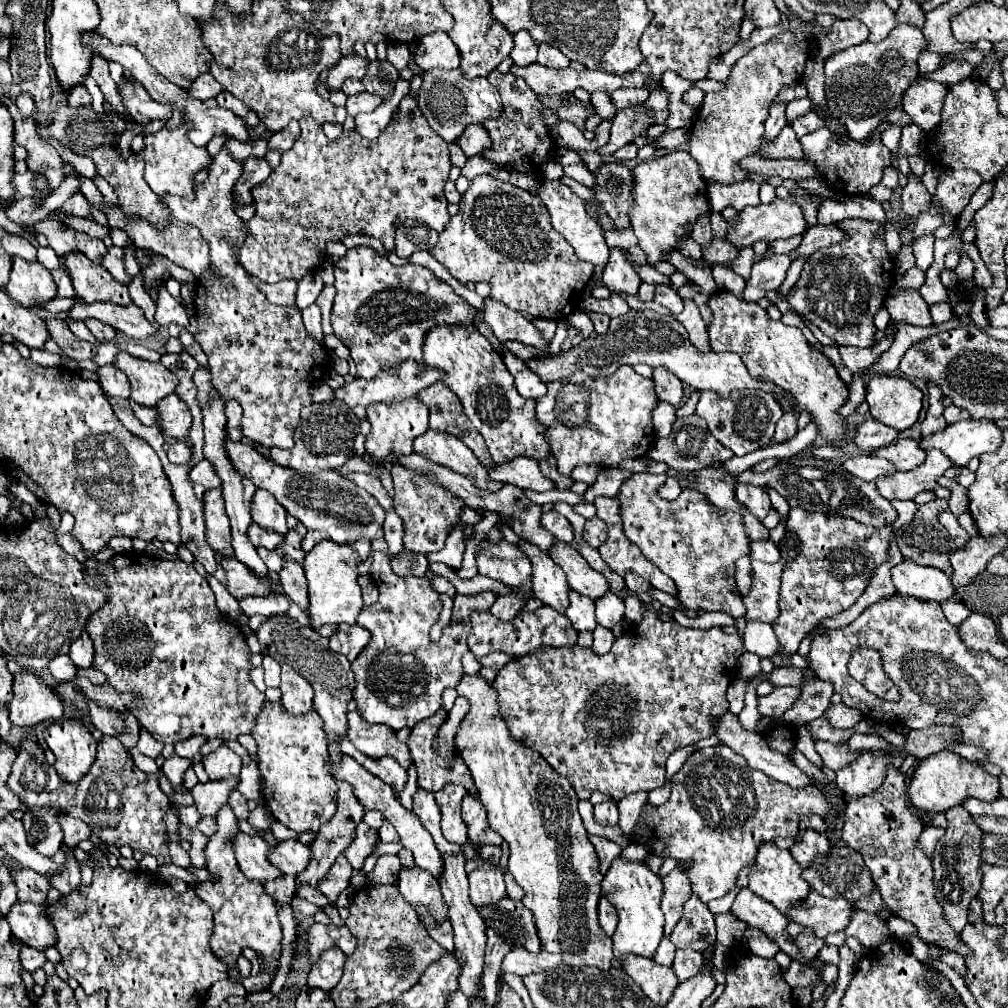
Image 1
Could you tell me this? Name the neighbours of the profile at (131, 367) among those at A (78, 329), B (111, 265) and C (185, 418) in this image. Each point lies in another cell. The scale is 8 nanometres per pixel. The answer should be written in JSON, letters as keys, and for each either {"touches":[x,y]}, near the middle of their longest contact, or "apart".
{"A":"apart","B":"apart","C":{"touches":[164,397]}}

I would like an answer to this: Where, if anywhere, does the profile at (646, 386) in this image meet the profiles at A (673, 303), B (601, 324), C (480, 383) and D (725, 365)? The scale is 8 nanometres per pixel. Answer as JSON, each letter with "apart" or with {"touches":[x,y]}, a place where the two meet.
{"A":"apart","B":"apart","C":{"touches":[541,425]},"D":{"touches":[588,375]}}

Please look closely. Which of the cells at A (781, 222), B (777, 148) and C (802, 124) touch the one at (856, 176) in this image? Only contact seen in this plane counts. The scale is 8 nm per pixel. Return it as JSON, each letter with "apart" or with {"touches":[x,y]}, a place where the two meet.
{"A":"apart","B":{"touches":[801,147]},"C":{"touches":[812,131]}}

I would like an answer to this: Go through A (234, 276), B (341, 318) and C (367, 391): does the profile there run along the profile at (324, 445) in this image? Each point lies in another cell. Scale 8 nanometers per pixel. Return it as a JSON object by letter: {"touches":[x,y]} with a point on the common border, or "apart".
{"A":{"touches":[293,432]},"B":"apart","C":{"touches":[343,402]}}

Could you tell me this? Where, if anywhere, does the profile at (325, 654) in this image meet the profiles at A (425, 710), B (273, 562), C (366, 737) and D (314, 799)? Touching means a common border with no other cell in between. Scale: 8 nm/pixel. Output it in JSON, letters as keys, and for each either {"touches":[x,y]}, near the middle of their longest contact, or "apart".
{"A":{"touches":[354,680]},"B":"apart","C":{"touches":[347,724]},"D":{"touches":[323,730]}}

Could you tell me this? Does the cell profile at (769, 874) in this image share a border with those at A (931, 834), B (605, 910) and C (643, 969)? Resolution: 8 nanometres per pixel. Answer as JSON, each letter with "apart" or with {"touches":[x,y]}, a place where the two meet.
{"A":"apart","B":"apart","C":"apart"}

